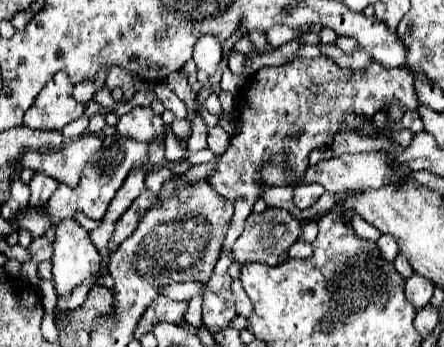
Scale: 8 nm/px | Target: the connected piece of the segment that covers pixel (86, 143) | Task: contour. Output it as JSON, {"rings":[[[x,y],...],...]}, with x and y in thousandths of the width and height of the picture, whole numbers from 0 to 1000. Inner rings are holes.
{"rings":[[[191,386],[169,398],[160,415],[151,415],[142,438],[124,438],[124,444],[92,444],[70,432],[56,438],[47,455],[47,484],[101,496],[106,507],[133,519],[137,530],[169,542],[200,455],[223,427],[227,427],[227,398],[209,386]]]}

